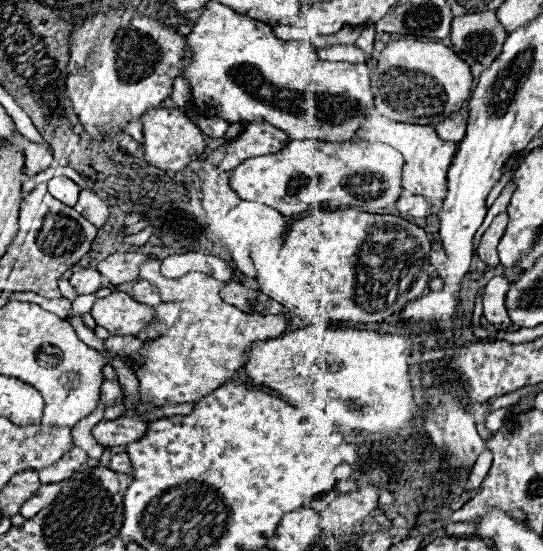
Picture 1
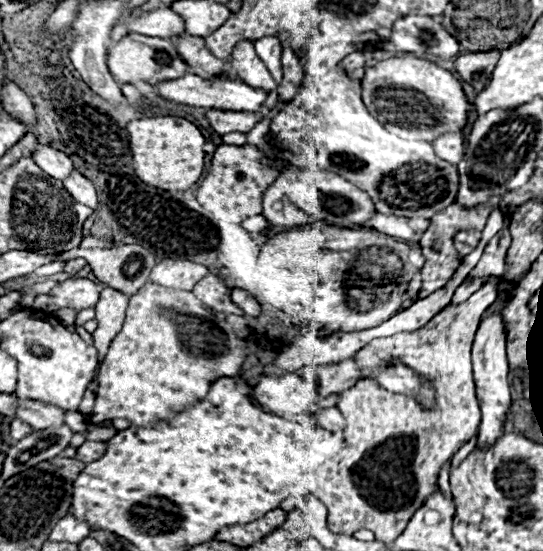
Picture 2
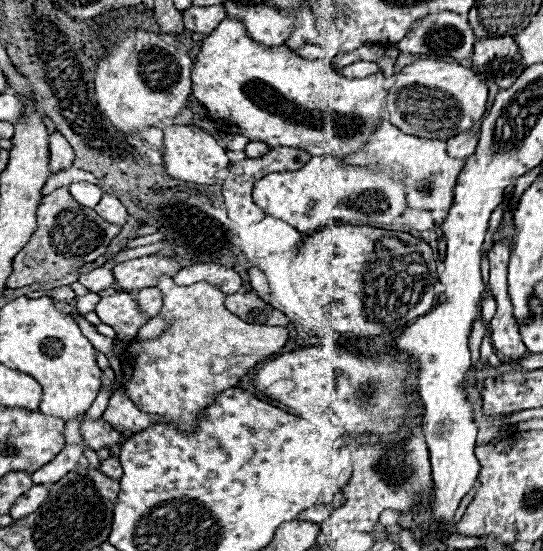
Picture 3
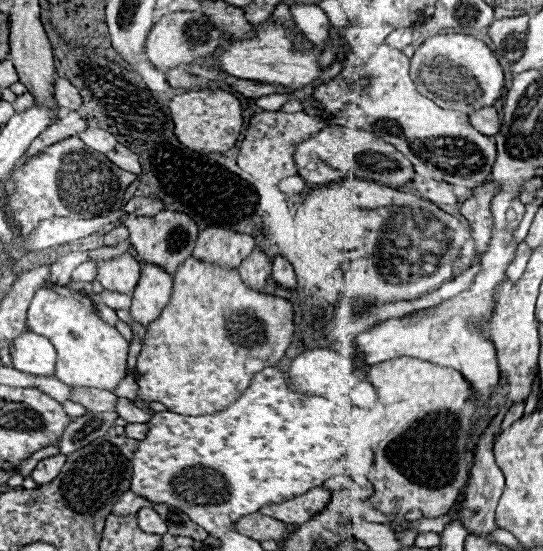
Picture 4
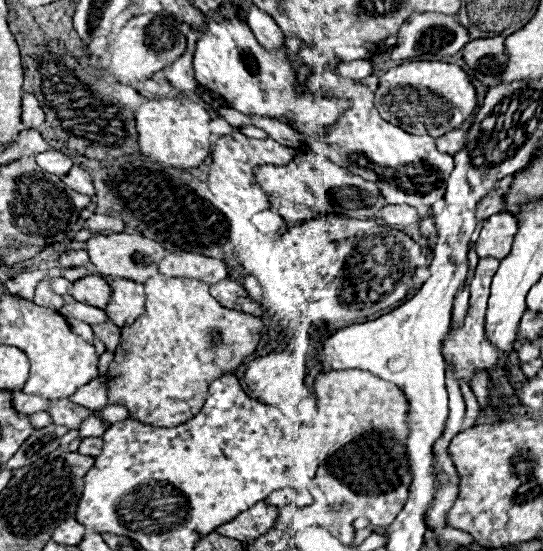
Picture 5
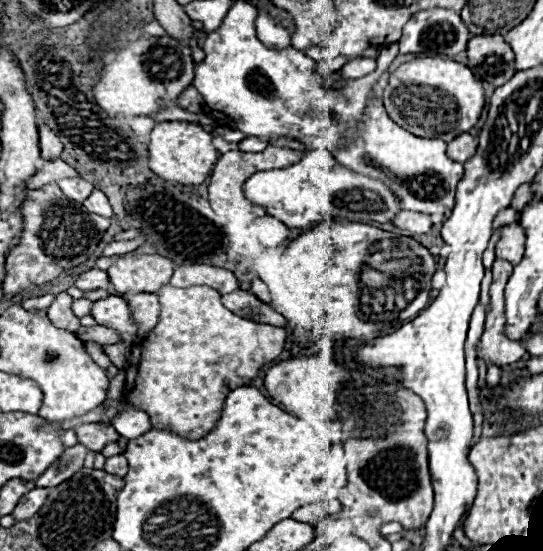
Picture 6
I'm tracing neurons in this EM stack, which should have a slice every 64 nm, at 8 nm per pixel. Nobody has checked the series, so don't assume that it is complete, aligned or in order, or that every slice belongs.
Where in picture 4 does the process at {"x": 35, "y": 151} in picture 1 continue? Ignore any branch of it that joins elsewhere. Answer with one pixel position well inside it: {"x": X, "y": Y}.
{"x": 66, "y": 93}

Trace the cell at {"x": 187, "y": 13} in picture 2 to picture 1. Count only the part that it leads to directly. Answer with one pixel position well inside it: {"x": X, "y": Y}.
{"x": 186, "y": 0}

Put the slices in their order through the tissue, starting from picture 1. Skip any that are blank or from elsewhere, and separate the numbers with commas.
1, 3, 6, 5, 4, 2

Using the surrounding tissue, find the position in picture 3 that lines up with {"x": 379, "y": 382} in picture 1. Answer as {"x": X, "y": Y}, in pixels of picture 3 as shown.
{"x": 386, "y": 396}

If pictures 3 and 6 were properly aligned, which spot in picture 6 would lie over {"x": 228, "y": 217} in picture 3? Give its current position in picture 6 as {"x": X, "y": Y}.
{"x": 215, "y": 214}

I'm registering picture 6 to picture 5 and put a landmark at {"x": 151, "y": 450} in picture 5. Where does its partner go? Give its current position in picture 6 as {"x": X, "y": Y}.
{"x": 176, "y": 467}

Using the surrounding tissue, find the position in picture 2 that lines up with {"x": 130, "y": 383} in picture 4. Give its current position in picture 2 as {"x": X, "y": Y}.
{"x": 90, "y": 396}

